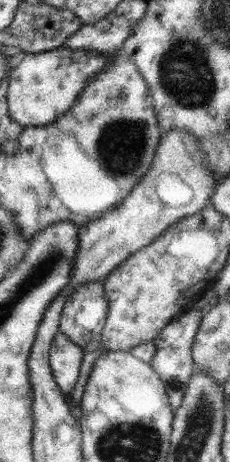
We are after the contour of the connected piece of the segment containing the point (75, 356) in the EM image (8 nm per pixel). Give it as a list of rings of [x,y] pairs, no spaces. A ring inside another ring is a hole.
[[[61,330],[55,335],[49,353],[49,364],[57,386],[69,396],[77,384],[79,369],[85,351]]]

